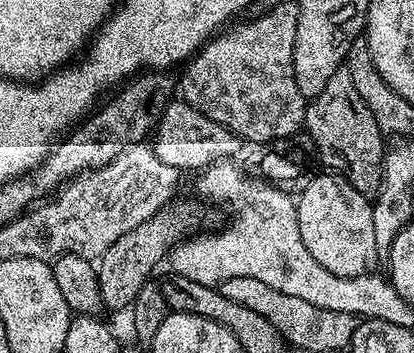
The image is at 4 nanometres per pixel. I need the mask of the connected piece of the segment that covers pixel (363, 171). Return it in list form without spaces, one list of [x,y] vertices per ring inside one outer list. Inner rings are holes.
[[[346,70],[333,74],[325,90],[310,97],[303,123],[317,146],[324,169],[346,176],[363,196],[373,198],[379,193],[385,137],[377,126],[377,118],[369,114],[369,106],[365,106],[361,94],[357,94],[357,86],[353,86],[353,78],[349,78]]]

